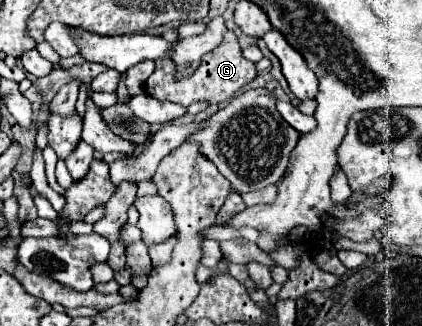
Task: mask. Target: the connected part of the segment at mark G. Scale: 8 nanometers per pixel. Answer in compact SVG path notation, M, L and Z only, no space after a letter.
M226 32L224 42L206 54L206 58L202 58L198 70L194 70L194 74L190 78L174 78L174 62L170 62L168 58L164 60L156 60L156 70L152 72L150 80L146 80L144 90L146 94L158 98L158 100L168 100L168 102L208 102L212 106L220 106L226 104L236 92L240 92L248 82L252 82L256 78L256 64L246 60L242 56L242 48L236 40L236 36L232 32Z

